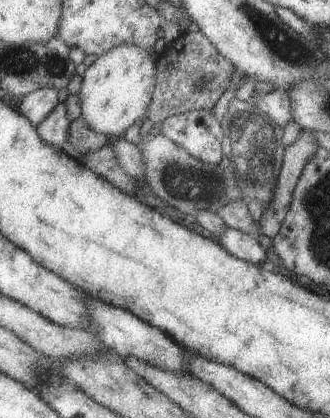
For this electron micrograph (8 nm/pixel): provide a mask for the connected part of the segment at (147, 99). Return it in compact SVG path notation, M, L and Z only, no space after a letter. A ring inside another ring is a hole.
M121 44L101 54L83 74L83 84L79 90L81 100L81 116L89 124L91 130L107 136L109 140L117 140L123 132L135 122L143 120L145 112L153 100L155 92L155 52Z

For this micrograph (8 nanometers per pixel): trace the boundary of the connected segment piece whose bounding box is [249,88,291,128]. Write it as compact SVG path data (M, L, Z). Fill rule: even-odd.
M277 88L269 94L257 94L255 96L255 90L251 92L253 96L249 98L251 104L255 104L263 114L267 114L275 124L279 124L281 128L285 124L291 122L291 102L289 102L289 92L285 88Z

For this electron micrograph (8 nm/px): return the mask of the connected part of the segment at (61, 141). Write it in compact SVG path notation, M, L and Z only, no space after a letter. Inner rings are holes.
M59 102L51 114L45 116L45 120L41 120L37 124L37 132L39 138L49 144L49 146L57 146L57 148L65 148L67 150L67 138L69 138L69 124L71 118L67 114L67 106L63 102Z

